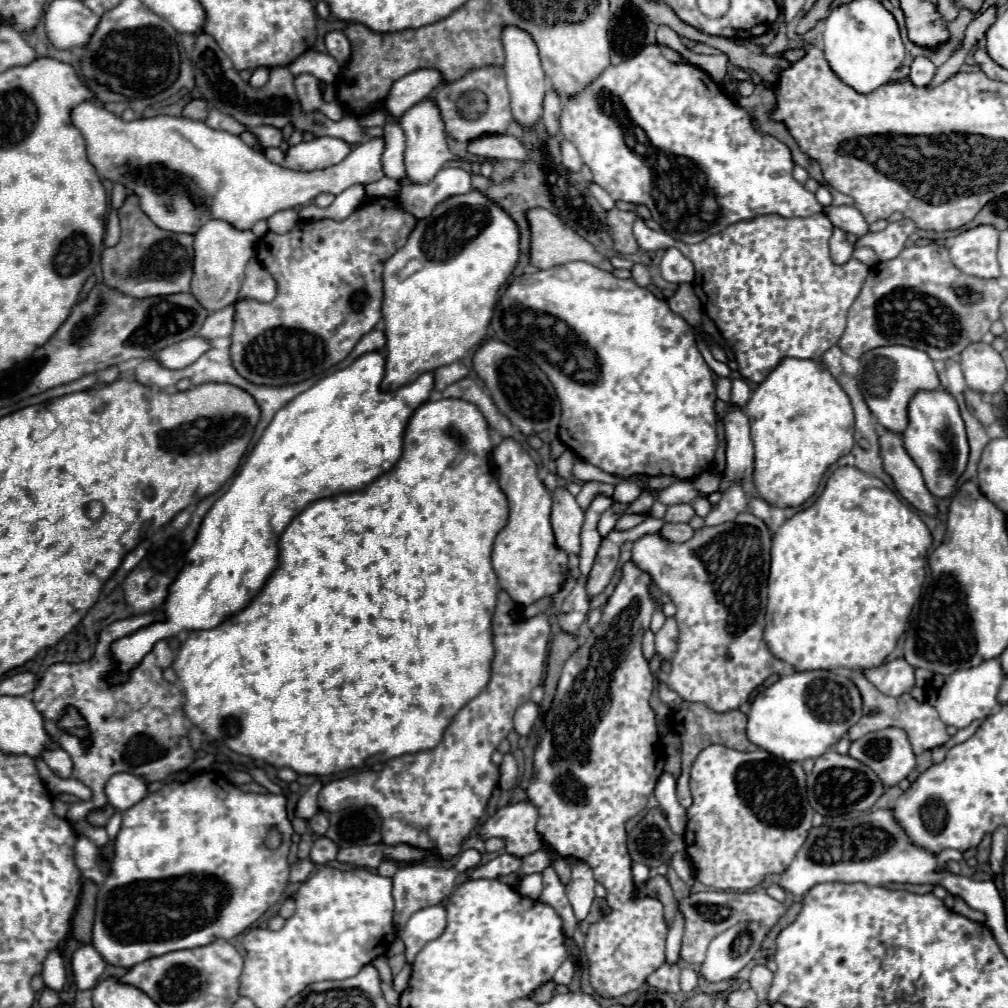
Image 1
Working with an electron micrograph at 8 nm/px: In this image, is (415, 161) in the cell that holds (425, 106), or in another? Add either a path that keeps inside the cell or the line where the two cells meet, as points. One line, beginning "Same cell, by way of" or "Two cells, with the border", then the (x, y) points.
Same cell, by way of (420, 156)

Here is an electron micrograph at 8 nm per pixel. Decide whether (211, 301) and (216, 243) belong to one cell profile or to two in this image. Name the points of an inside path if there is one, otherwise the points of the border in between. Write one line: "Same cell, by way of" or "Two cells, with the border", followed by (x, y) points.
Same cell, by way of (217, 272)

